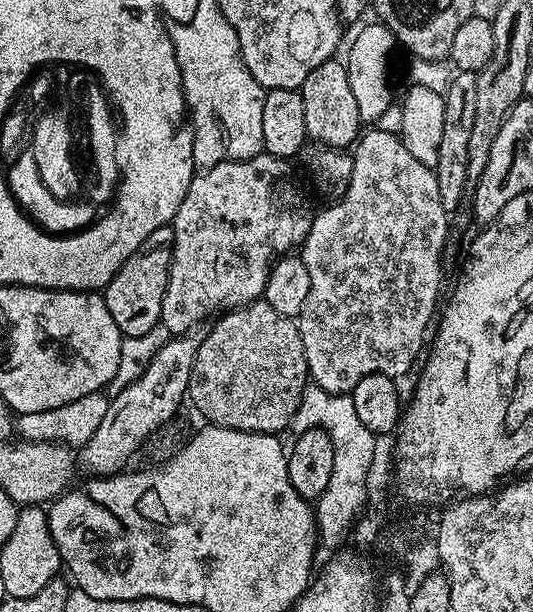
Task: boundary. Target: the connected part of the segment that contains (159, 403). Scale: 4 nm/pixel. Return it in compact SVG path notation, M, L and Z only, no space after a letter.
M191 331L188 333L183 333L181 335L174 335L171 336L170 340L164 341L162 346L158 348L154 356L152 356L152 361L148 363L147 369L144 371L142 375L138 379L136 379L132 383L128 383L126 387L124 387L124 391L120 392L120 394L116 395L115 397L110 398L110 406L108 407L108 415L104 415L104 419L100 423L99 429L92 434L92 439L88 439L88 443L84 446L81 446L80 449L80 461L87 465L88 468L91 469L91 474L94 475L114 475L117 474L119 471L125 470L127 468L126 465L130 461L130 456L133 455L134 452L137 451L138 448L141 447L142 444L145 443L146 440L149 439L150 436L153 435L154 432L157 431L161 425L166 425L169 423L170 420L173 419L174 416L178 413L178 408L181 407L182 401L184 405L184 398L187 396L188 390L190 388L190 376L192 375L192 363L196 359L196 351L200 347L200 343L202 342L203 334L198 331Z

